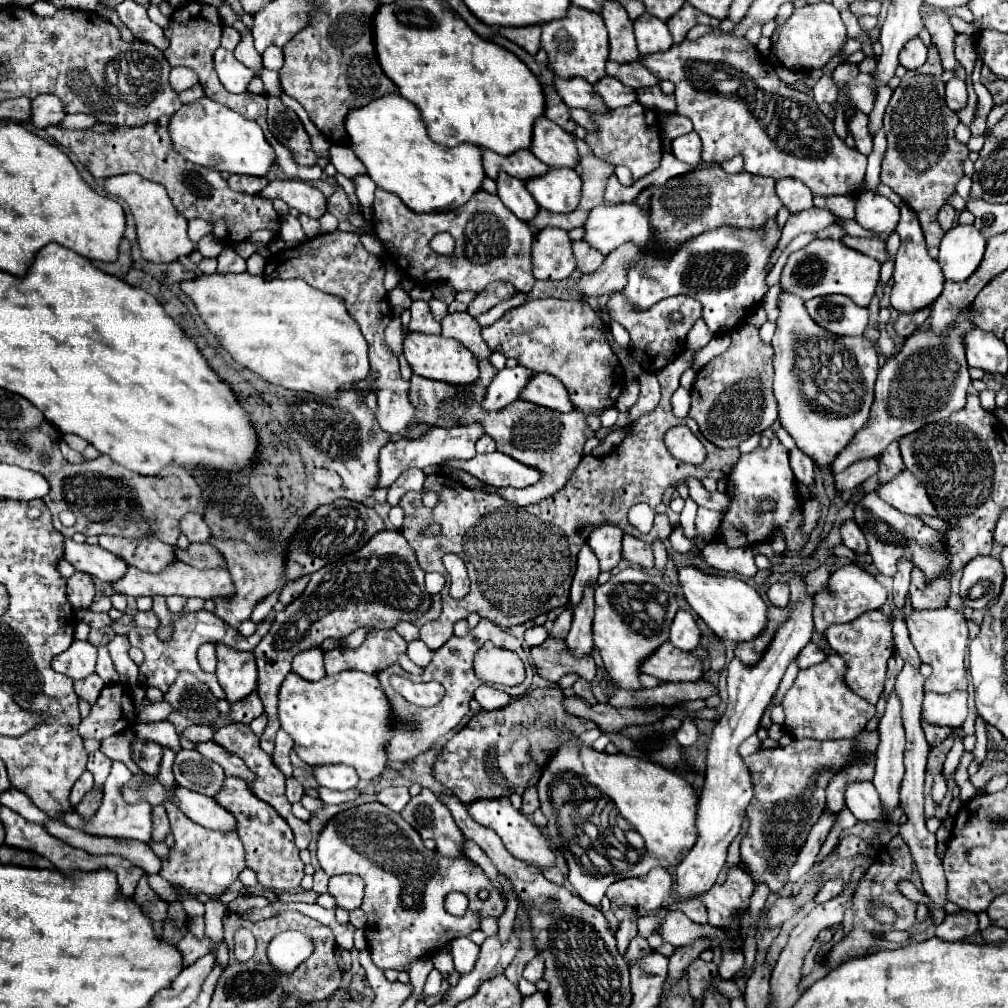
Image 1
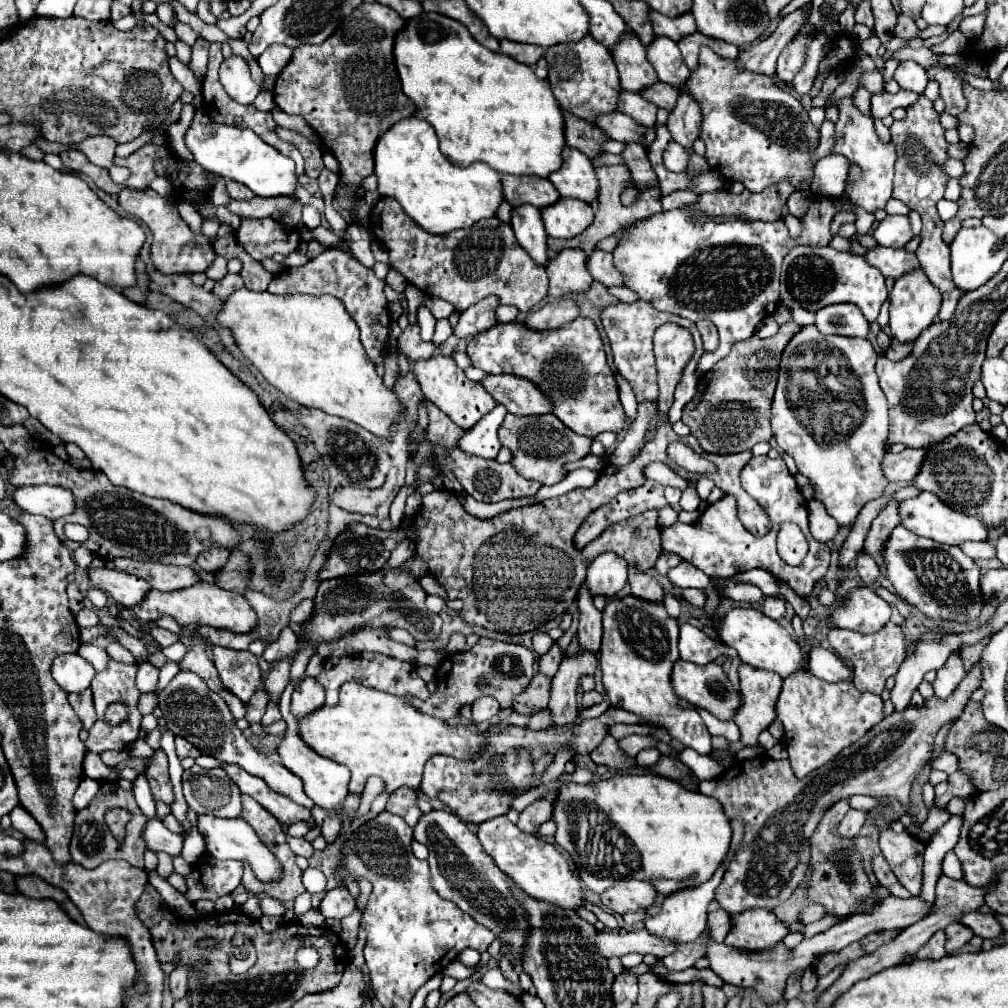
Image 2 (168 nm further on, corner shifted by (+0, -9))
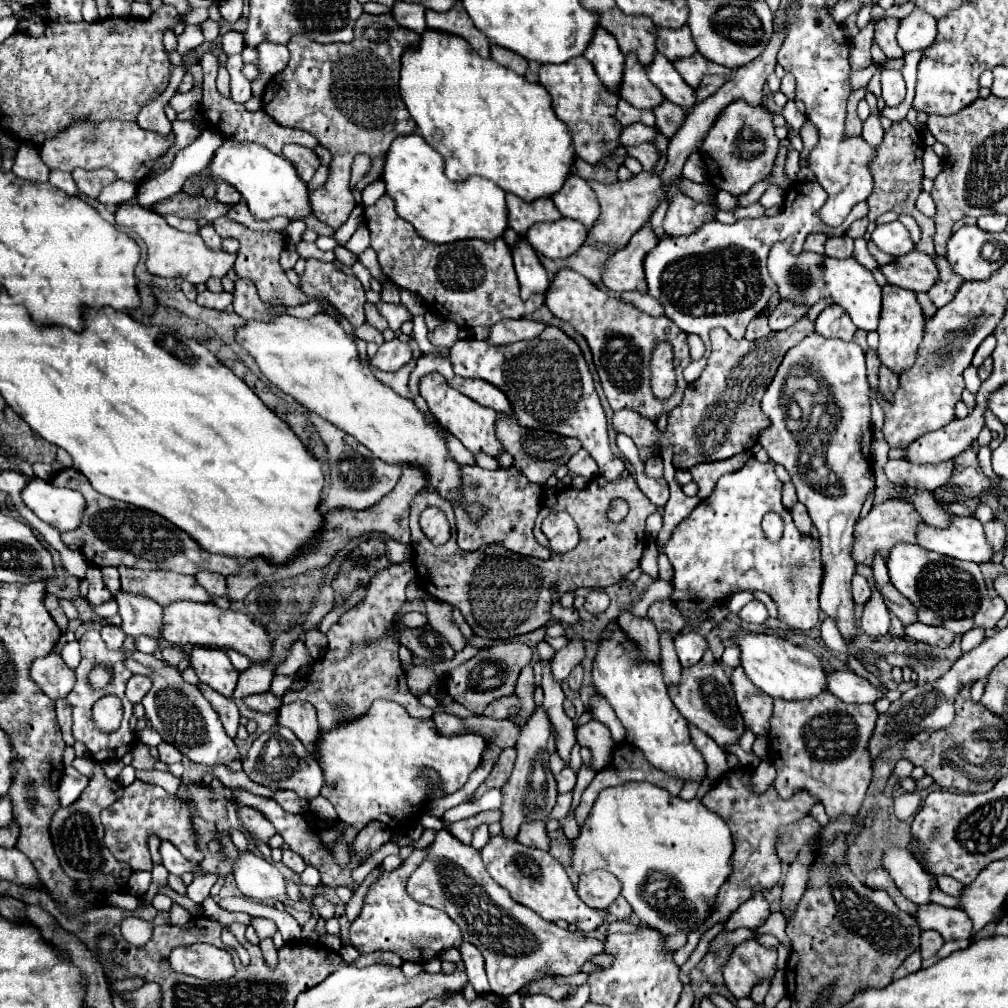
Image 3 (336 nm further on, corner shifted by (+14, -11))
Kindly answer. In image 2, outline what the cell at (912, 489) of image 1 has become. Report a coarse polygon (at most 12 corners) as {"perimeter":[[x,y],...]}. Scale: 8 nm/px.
{"perimeter":[[930,492],[900,502],[900,524],[950,546],[982,542],[978,522]]}

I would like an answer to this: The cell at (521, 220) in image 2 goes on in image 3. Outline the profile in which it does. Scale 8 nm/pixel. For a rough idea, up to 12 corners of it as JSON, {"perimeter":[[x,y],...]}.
{"perimeter":[[526,238],[512,250],[522,300],[548,290],[550,278]]}

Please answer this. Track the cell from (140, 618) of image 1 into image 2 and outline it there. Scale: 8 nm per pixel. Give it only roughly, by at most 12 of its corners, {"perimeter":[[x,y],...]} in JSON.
{"perimeter":[[150,626],[150,634],[162,646],[170,646],[178,640],[178,634],[172,634],[164,628]]}

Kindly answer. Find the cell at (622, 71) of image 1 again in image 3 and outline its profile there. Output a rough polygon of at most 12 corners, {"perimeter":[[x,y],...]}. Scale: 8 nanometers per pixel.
{"perimeter":[[668,100],[654,108],[658,130],[668,140],[686,120],[684,108]]}

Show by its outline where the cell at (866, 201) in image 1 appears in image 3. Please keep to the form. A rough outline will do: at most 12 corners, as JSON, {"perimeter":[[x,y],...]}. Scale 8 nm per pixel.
{"perimeter":[[896,220],[876,226],[872,242],[886,254],[914,250],[910,232]]}

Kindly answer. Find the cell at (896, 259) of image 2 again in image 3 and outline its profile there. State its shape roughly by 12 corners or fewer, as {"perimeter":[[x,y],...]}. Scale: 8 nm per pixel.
{"perimeter":[[916,250],[880,270],[890,284],[928,292],[940,280],[934,260]]}

